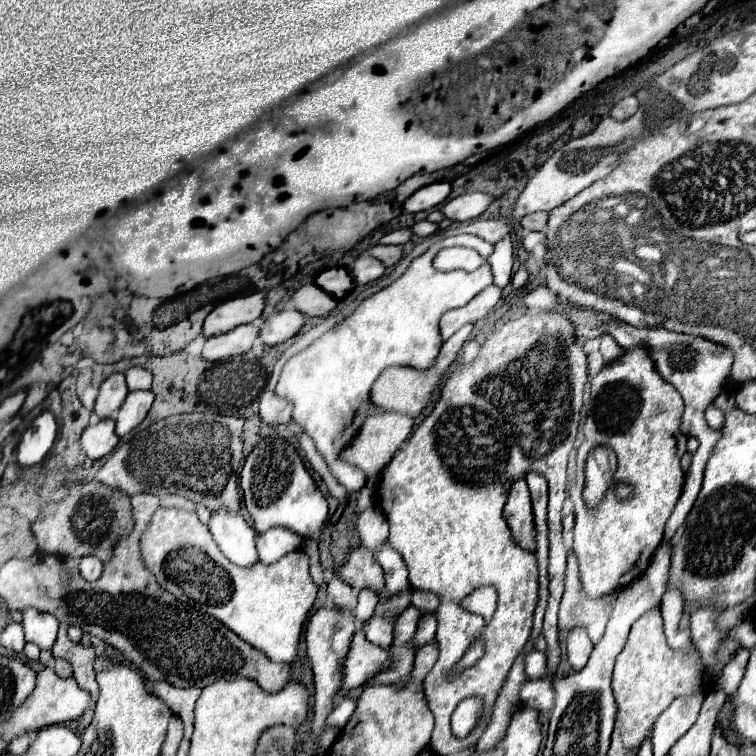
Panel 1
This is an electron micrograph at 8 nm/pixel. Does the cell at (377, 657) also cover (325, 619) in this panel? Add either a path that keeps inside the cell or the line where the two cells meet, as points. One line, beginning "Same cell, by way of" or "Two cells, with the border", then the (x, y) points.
Two cells, with the border (340, 697), (340, 691), (342, 690), (344, 680), (344, 663), (347, 659), (347, 654), (350, 650), (352, 637), (355, 635), (358, 626)

